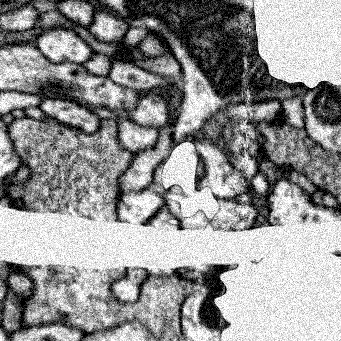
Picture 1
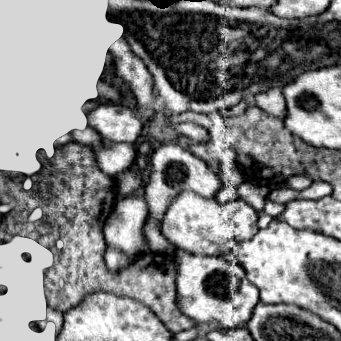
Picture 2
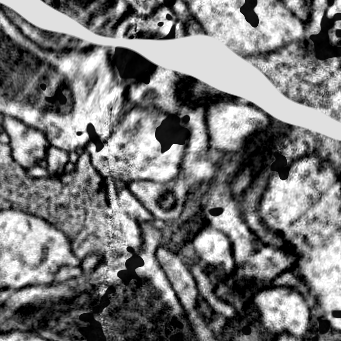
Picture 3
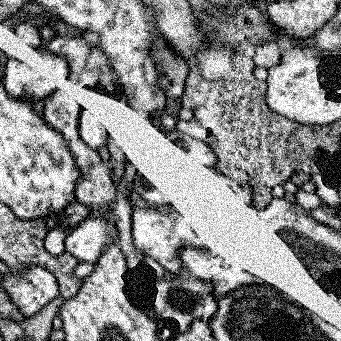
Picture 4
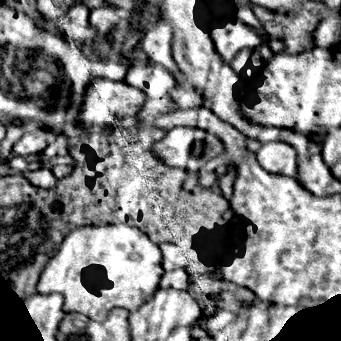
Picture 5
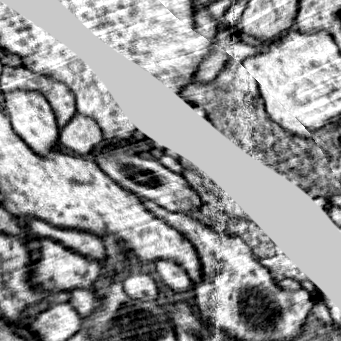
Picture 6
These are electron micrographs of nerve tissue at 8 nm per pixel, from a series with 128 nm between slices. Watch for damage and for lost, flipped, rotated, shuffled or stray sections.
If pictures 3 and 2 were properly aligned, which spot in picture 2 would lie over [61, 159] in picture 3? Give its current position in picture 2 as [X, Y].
[285, 210]

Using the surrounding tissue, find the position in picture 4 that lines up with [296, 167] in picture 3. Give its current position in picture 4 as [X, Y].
[44, 203]

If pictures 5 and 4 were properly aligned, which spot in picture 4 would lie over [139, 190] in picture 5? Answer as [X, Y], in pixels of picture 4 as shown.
[244, 137]

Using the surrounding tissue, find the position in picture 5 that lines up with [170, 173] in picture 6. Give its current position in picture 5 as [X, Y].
[190, 160]

